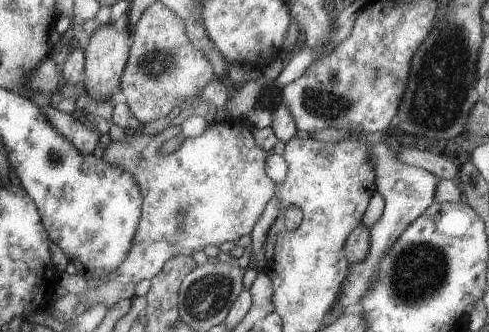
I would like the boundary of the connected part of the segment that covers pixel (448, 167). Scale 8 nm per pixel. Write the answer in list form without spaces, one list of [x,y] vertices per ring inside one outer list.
[[[416,148],[402,149],[398,153],[399,160],[409,166],[422,168],[437,178],[450,178],[456,180],[459,171],[445,156],[433,155],[429,151],[419,151]]]

